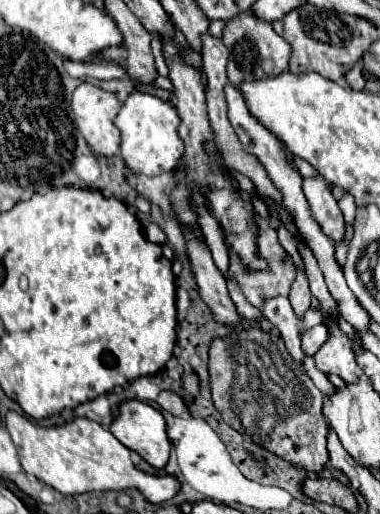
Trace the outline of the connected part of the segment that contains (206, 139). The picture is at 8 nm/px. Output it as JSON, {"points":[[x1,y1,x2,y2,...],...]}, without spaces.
{"points":[[173,26,173,36,171,38,163,38,163,58,165,64,169,68,169,80,173,84,173,104,181,116,181,124,179,124,179,136,185,142,185,156,181,160,181,166,185,170,183,180,173,188,171,192,171,206,173,212,177,216,177,220,181,224,197,224,195,214,189,208,189,192,187,192,187,184,195,182,199,184,201,192,205,190,205,186,211,188,225,188,225,186,233,186,233,182,225,176,225,166,221,166,219,156,217,156,217,148,215,148,215,140,213,140,213,130,209,126,209,118,207,118,207,104,205,104,205,86,201,80,201,70,197,70,197,66,189,66,189,62,185,62,183,58,183,50,189,50,191,46,185,42,185,36,179,32,177,26]]}

